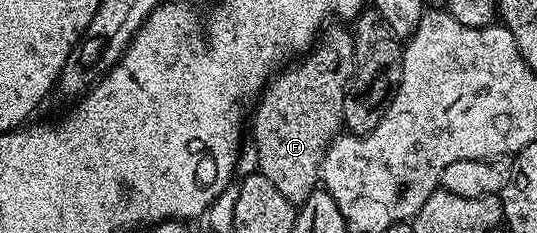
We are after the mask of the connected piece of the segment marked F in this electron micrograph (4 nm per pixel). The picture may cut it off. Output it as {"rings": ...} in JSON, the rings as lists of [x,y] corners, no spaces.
{"rings":[[[328,24],[321,29],[318,41],[299,60],[281,69],[259,95],[256,115],[252,118],[250,141],[257,148],[258,172],[286,196],[293,204],[305,202],[320,182],[320,165],[328,145],[341,133],[344,126],[344,91],[352,81],[356,67],[354,34],[344,24]]]}

